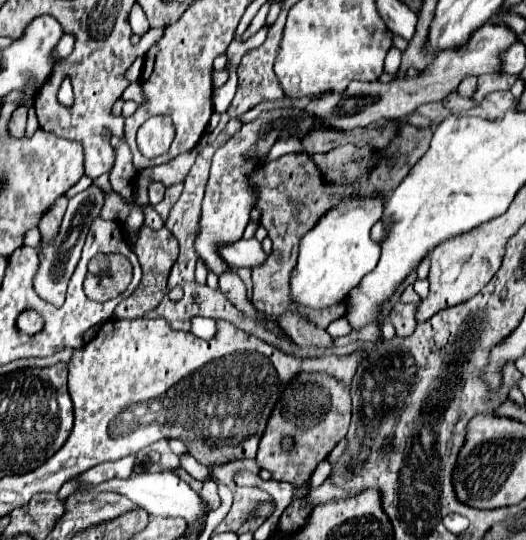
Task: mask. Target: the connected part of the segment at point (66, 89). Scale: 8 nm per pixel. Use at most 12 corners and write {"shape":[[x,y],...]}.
{"shape":[[64,77],[60,85],[60,99],[62,105],[72,105],[72,83]]}

